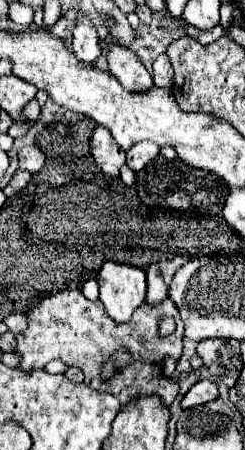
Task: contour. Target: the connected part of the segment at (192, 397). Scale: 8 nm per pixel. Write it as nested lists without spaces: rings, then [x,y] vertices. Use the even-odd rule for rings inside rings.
[[[204,379],[204,381],[198,381],[182,399],[182,409],[190,409],[190,407],[196,407],[196,405],[204,405],[208,401],[214,401],[218,399],[218,387],[214,381],[210,379]]]

